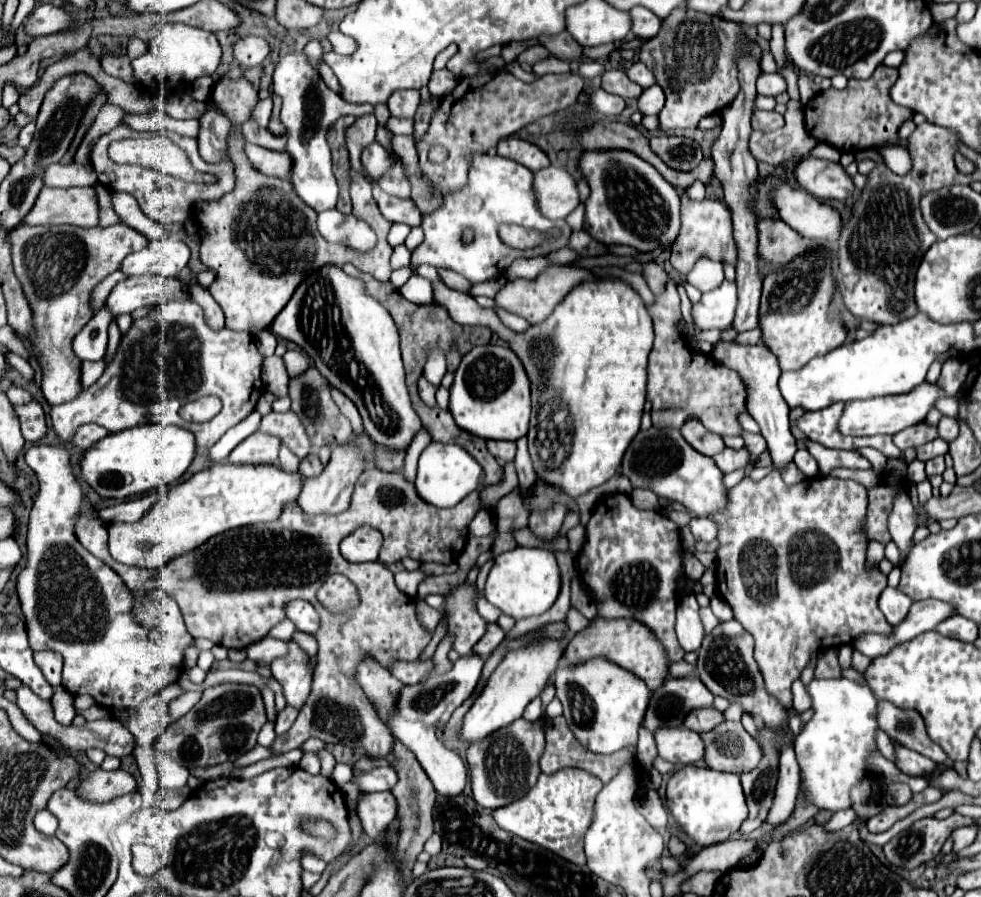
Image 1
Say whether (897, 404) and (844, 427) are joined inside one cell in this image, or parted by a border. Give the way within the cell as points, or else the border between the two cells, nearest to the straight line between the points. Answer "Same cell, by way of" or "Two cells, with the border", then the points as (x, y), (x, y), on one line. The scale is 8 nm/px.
Same cell, by way of (869, 411)

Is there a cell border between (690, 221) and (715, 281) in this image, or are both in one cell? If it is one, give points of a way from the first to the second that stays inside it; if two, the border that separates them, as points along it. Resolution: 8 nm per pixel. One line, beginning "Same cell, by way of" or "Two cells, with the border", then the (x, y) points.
Two cells, with the border (683, 278), (687, 276), (693, 265), (702, 256), (707, 256), (713, 261), (722, 262)

